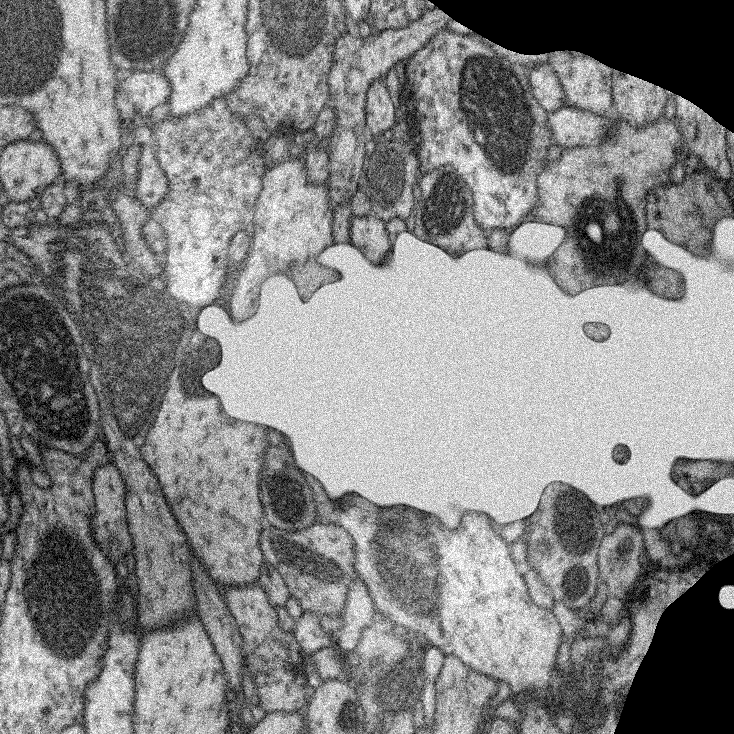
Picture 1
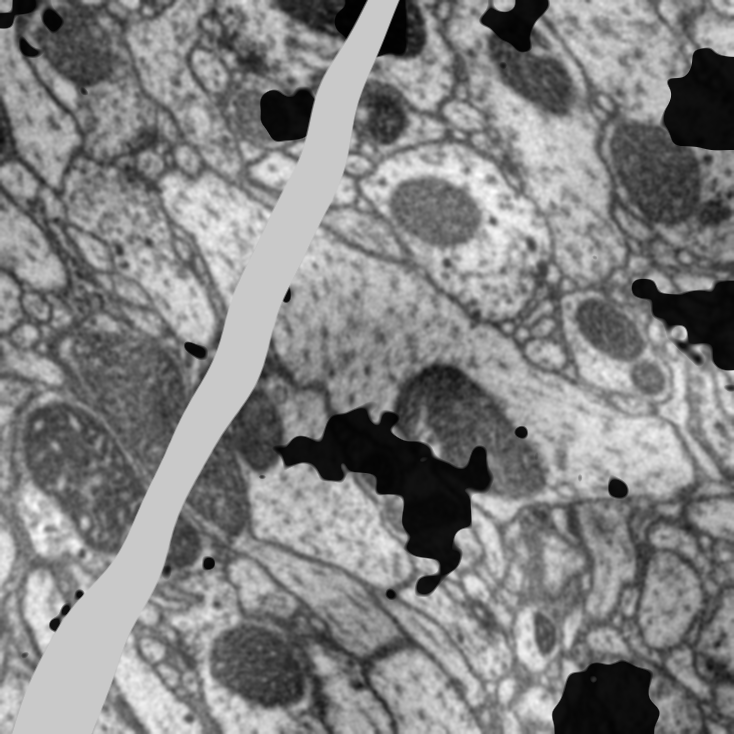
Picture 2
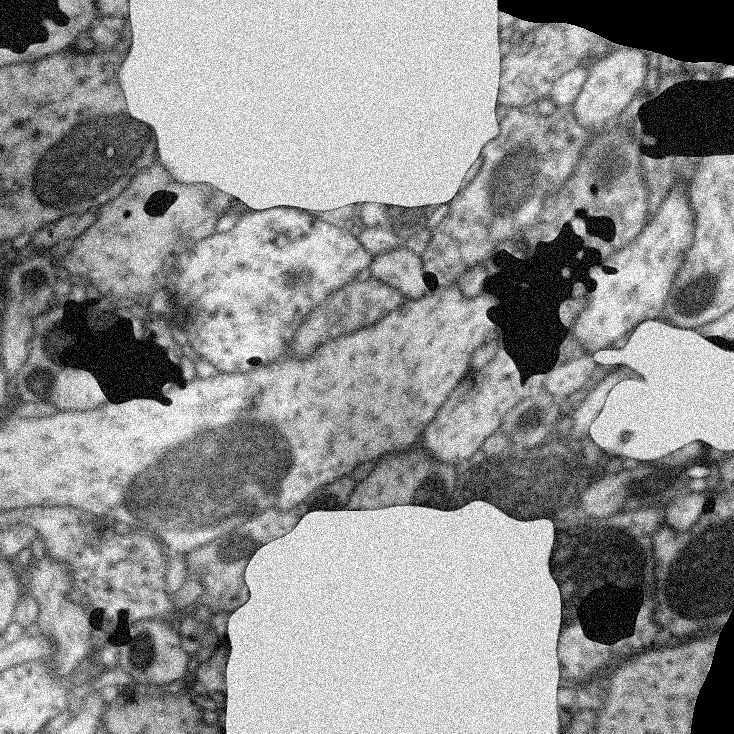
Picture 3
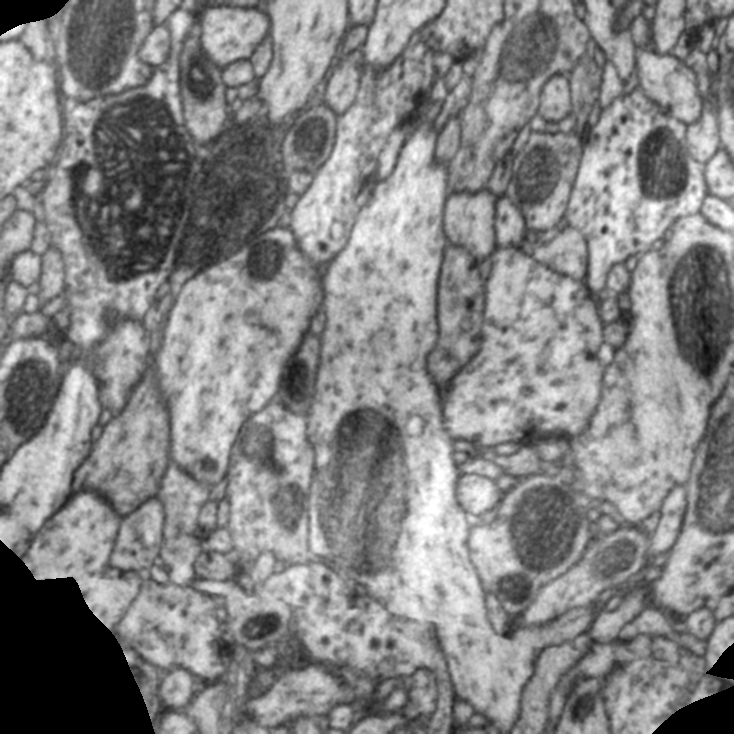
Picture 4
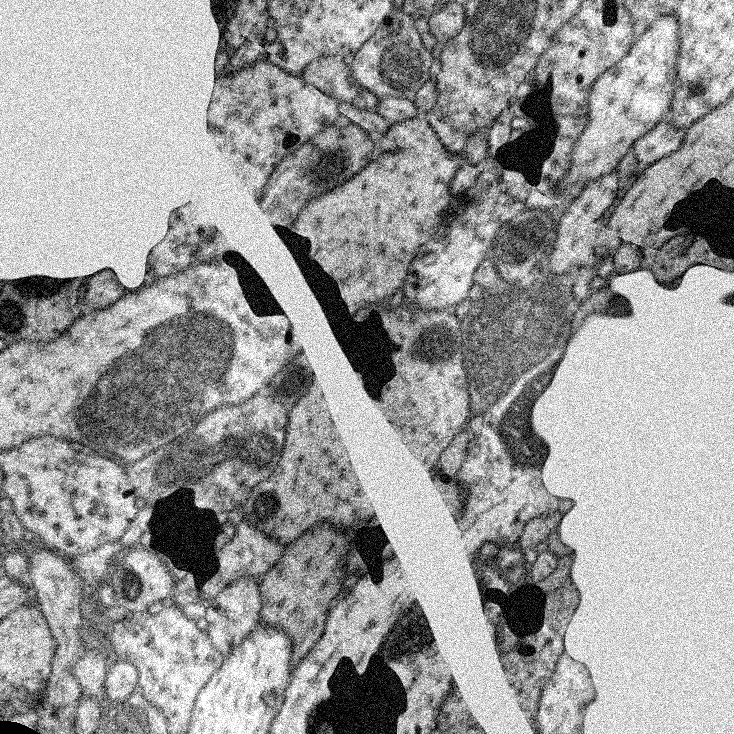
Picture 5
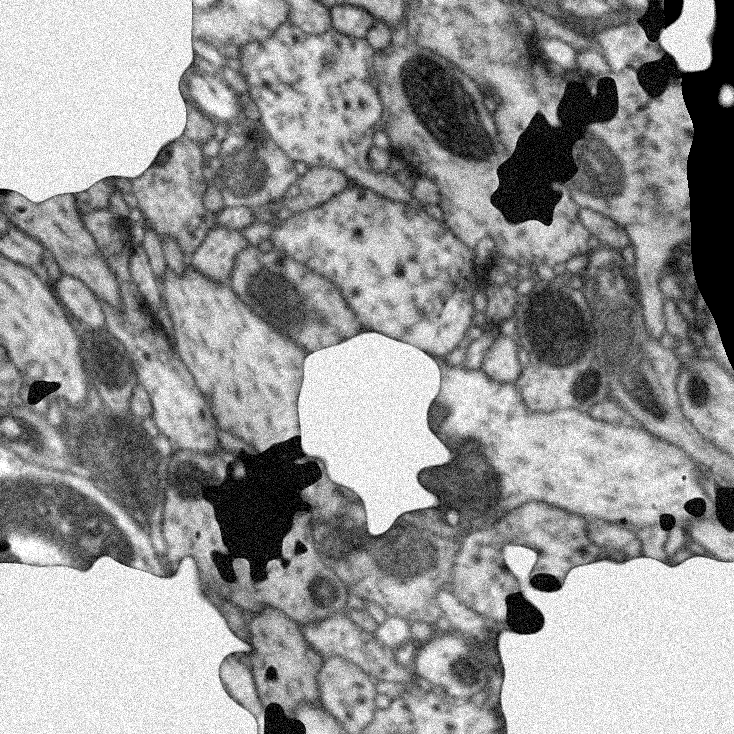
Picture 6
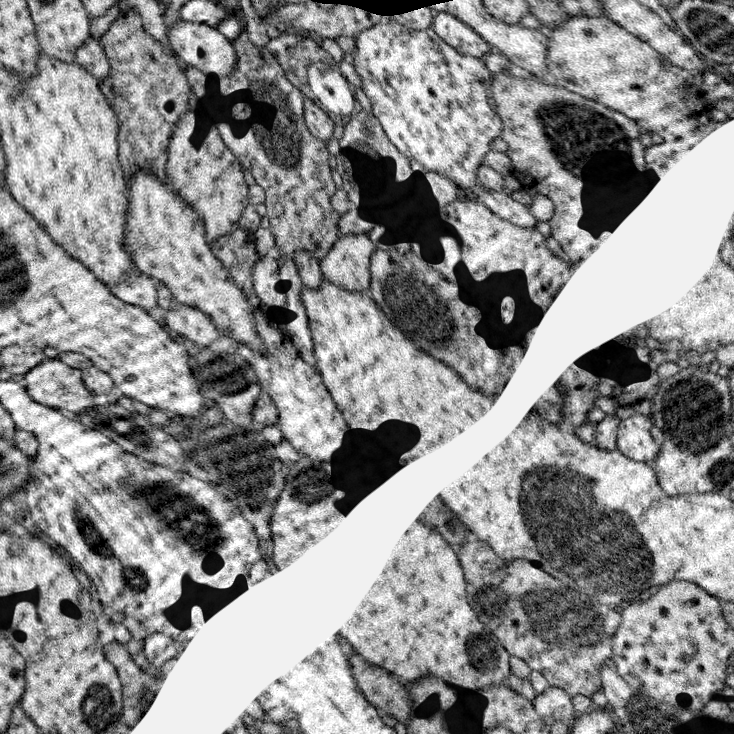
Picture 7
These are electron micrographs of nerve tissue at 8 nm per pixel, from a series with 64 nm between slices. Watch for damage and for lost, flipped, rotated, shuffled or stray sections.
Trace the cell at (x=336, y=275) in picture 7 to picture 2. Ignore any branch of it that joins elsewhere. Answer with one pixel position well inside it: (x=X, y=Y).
(x=282, y=173)

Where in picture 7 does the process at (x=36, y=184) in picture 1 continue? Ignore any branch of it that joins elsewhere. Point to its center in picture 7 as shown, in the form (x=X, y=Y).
(x=53, y=385)

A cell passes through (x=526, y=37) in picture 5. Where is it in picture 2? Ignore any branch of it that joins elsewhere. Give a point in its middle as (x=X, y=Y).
(x=159, y=49)

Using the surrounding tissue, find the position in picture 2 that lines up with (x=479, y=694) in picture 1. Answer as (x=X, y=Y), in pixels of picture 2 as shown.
(x=621, y=515)

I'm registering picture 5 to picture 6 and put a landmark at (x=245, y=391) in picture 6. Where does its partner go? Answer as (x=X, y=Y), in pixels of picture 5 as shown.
(x=365, y=257)

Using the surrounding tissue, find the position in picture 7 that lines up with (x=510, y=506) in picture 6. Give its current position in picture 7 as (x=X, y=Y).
(x=663, y=584)

